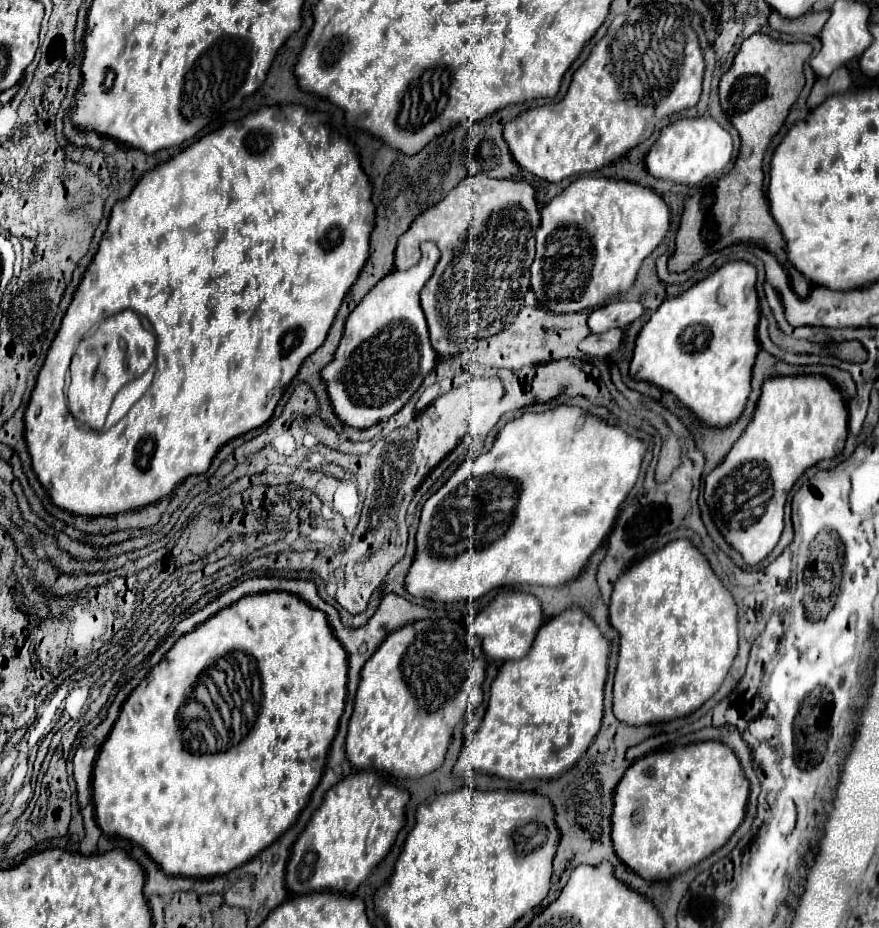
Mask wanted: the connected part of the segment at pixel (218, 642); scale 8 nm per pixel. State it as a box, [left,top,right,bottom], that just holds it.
[93,592,347,878]

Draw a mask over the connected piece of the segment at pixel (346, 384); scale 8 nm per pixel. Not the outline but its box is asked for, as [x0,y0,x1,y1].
[321,242,439,430]

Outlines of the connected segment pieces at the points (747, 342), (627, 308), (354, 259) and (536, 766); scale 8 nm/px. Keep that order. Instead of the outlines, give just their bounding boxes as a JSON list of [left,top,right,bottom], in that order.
[[631,260,759,428],[587,302,643,334],[25,106,375,518],[453,608,609,780]]

